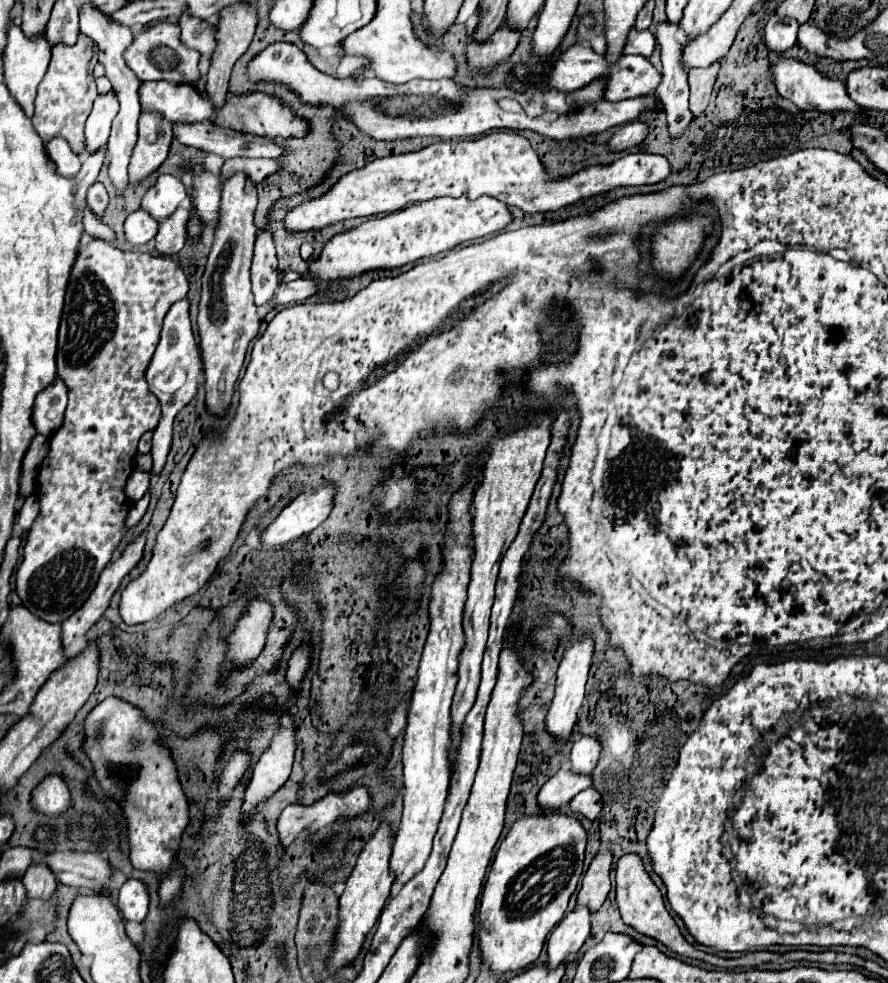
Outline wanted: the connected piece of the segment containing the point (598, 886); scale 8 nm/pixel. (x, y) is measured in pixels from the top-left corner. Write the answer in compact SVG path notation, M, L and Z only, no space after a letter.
M603 849L595 855L595 859L591 861L579 895L577 895L577 905L579 907L587 907L589 913L599 911L599 907L603 905L603 901L609 895L611 889L611 881L609 881L609 869L611 869L611 853L609 849Z

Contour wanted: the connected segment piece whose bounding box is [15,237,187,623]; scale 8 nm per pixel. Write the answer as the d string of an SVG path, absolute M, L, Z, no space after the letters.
M87 237L83 239L77 259L73 263L71 269L71 277L67 283L67 293L65 293L65 309L63 309L63 317L61 317L61 327L59 327L59 347L57 347L57 375L63 379L63 383L69 389L69 403L65 409L65 419L63 425L57 429L57 433L49 439L49 453L39 469L39 477L37 477L37 485L35 485L35 495L39 499L39 515L31 527L31 531L27 533L25 539L25 547L23 547L23 561L17 569L17 595L23 601L23 605L35 613L37 617L41 617L47 623L61 623L63 619L71 617L85 601L87 597L93 593L101 571L109 565L111 561L111 553L113 549L121 543L121 539L127 533L127 525L125 519L129 515L129 507L131 501L125 495L125 483L127 477L133 471L133 457L137 455L137 443L141 439L141 435L149 429L153 429L159 419L161 419L161 403L157 401L157 397L153 397L153 393L149 391L149 385L145 381L145 369L149 367L149 361L153 357L153 349L157 347L157 337L161 333L161 325L165 319L165 313L171 309L171 305L175 301L181 301L187 295L187 277L181 271L181 267L169 259L169 257L161 257L161 255L147 255L147 253L131 253L131 251L121 251L117 247L113 247L111 243L97 239L97 237Z

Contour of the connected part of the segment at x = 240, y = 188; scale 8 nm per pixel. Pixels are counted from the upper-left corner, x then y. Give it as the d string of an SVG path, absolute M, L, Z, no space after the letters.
M237 173L235 177L225 181L221 193L219 219L215 225L215 239L207 259L205 273L201 277L203 287L201 287L197 325L203 349L203 367L207 377L205 381L207 407L217 415L223 415L225 409L229 407L239 371L245 361L247 347L251 339L259 333L259 315L249 281L253 243L257 235L257 227L253 223L255 205L257 205L255 185L243 173Z

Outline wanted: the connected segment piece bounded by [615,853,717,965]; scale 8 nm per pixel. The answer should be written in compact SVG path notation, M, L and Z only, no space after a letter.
M629 853L629 855L623 855L619 861L617 861L617 869L615 869L617 877L617 905L619 905L619 911L621 911L621 917L627 925L635 927L637 931L641 931L643 935L649 935L657 941L661 941L663 945L667 945L671 951L683 955L683 957L695 957L695 959L701 959L705 963L711 963L711 965L717 965L715 961L715 955L711 953L703 953L703 951L697 951L697 947L693 947L691 943L687 943L687 939L683 937L681 929L677 927L673 915L667 911L665 903L663 903L663 895L661 891L657 889L657 885L653 883L653 879L649 877L649 873L645 871L645 865L641 861L639 855L635 853Z

